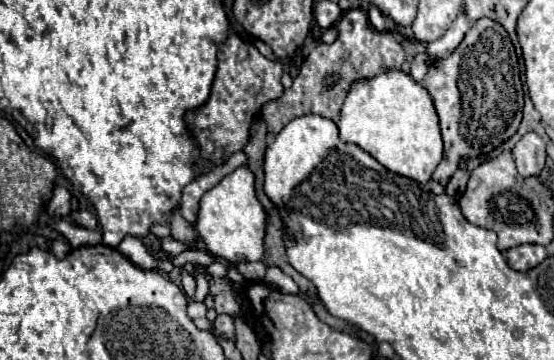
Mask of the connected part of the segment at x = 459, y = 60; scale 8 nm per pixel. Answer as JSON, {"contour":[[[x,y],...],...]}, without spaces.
{"contour":[[[479,18],[451,56],[431,62],[421,86],[435,104],[445,144],[443,160],[433,172],[433,180],[445,186],[461,158],[489,154],[517,132],[523,110],[523,86],[517,64],[509,34],[491,18]]]}

